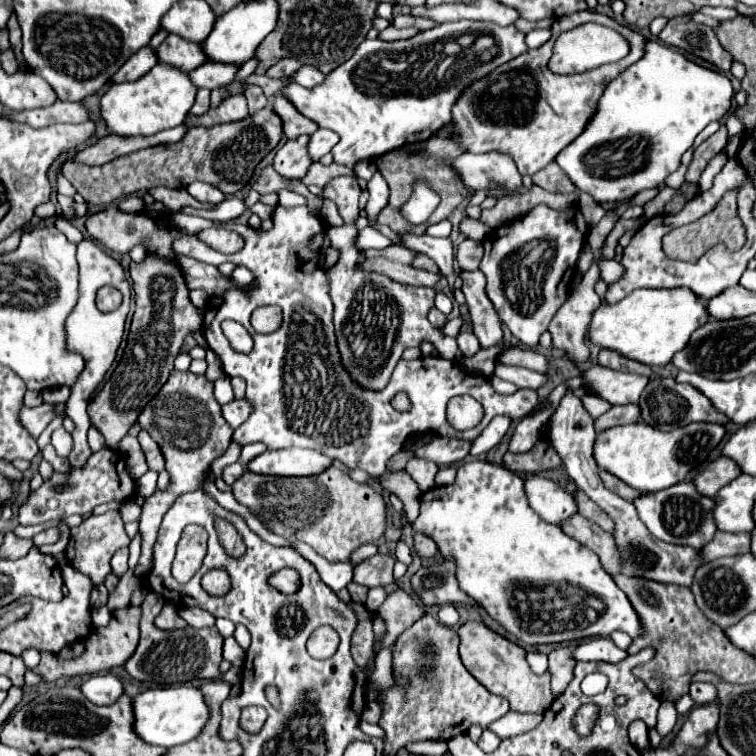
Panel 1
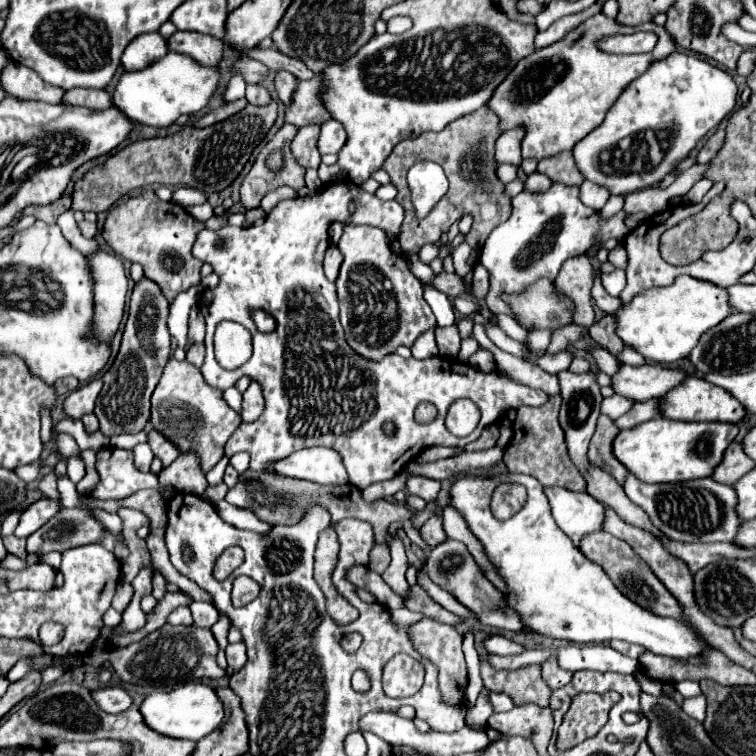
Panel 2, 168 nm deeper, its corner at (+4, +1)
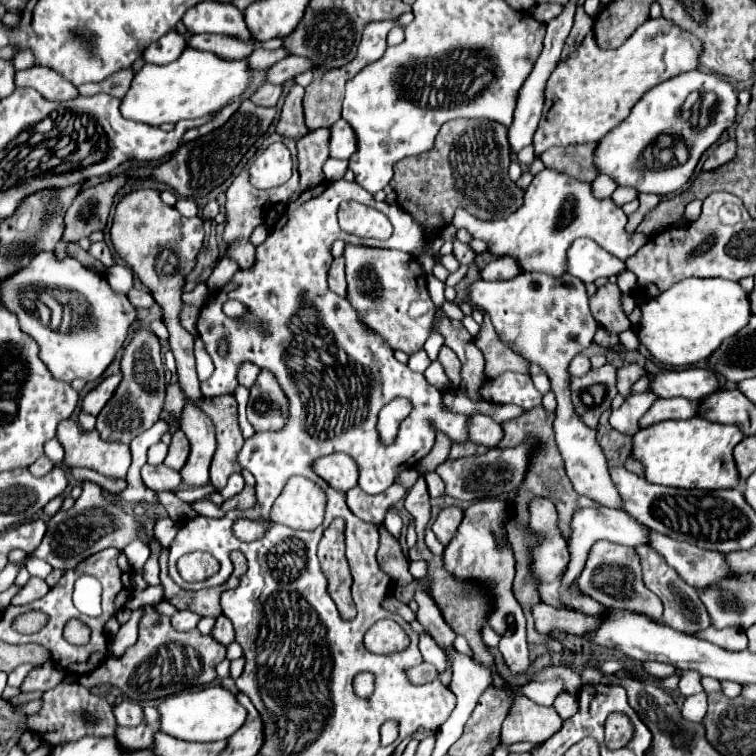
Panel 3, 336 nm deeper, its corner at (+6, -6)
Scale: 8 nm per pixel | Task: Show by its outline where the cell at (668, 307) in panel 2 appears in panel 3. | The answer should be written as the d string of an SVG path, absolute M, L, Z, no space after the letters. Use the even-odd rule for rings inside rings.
M684 279L642 307L640 343L664 365L682 367L708 359L724 339L736 335L750 321L748 291L728 279Z

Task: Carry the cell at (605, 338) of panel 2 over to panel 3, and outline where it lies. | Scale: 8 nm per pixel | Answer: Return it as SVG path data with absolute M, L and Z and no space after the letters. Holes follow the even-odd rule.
M606 283L590 297L590 311L598 323L610 333L622 333L630 327L630 321L622 309L622 291L616 283Z

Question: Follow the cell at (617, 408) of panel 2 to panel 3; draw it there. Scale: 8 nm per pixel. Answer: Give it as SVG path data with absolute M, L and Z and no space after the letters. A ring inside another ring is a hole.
M648 389L644 393L638 393L638 395L630 395L624 405L620 409L614 409L612 411L612 417L610 417L610 425L614 429L618 429L620 433L626 433L626 435L634 435L638 431L638 421L640 417L652 407L652 403L656 401L658 397L654 397L654 393Z

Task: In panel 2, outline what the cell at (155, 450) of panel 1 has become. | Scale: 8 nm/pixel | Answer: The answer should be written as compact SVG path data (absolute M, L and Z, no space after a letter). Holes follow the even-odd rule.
M152 430L152 432L148 434L148 444L150 444L154 456L160 458L164 466L170 466L170 464L180 456L180 452L176 450L176 446L174 446L172 442L168 442L168 440L166 440L160 432L156 432L156 430Z

